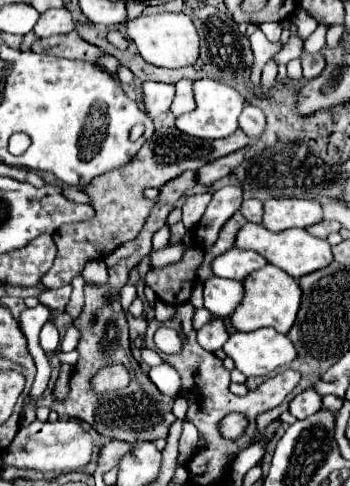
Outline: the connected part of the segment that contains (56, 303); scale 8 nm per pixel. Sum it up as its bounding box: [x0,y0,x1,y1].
[38,285,71,310]

